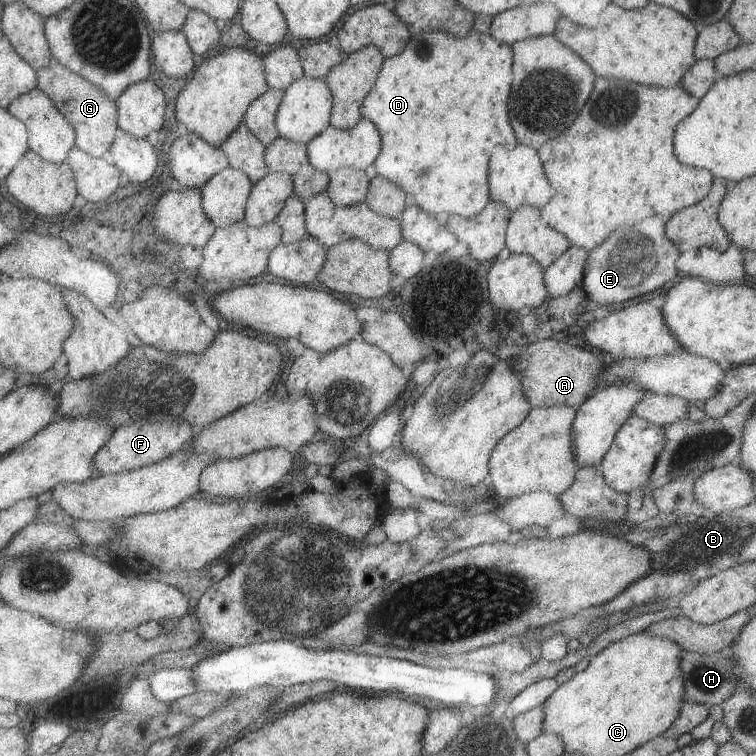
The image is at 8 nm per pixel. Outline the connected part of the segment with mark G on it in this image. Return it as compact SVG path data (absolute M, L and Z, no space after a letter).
M57 58L49 66L38 70L38 87L50 95L59 110L74 123L78 130L76 145L79 148L95 157L109 157L110 148L114 145L120 128L117 101L110 99L101 88L81 74L63 66Z

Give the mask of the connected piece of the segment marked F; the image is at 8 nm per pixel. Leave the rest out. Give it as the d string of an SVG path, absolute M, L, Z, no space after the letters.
M139 421L119 427L111 441L107 442L107 445L103 446L103 449L96 455L97 473L113 475L163 461L188 447L194 440L196 431L186 421L180 424Z

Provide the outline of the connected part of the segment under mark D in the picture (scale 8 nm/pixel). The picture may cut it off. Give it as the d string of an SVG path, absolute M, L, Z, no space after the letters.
M474 29L465 37L455 37L452 33L444 31L421 31L413 33L406 49L400 54L387 57L387 62L383 62L382 66L383 74L379 74L379 82L374 82L375 90L371 90L365 96L360 107L362 117L373 122L382 134L382 153L374 161L377 175L398 185L409 194L408 199L412 204L433 216L438 213L458 215L462 218L476 216L490 201L488 198L488 161L491 148L494 148L495 144L501 144L505 146L505 149L512 150L518 144L509 126L509 116L507 116L507 96L510 94L513 81L510 46L503 42L496 42L490 35L477 33Z

